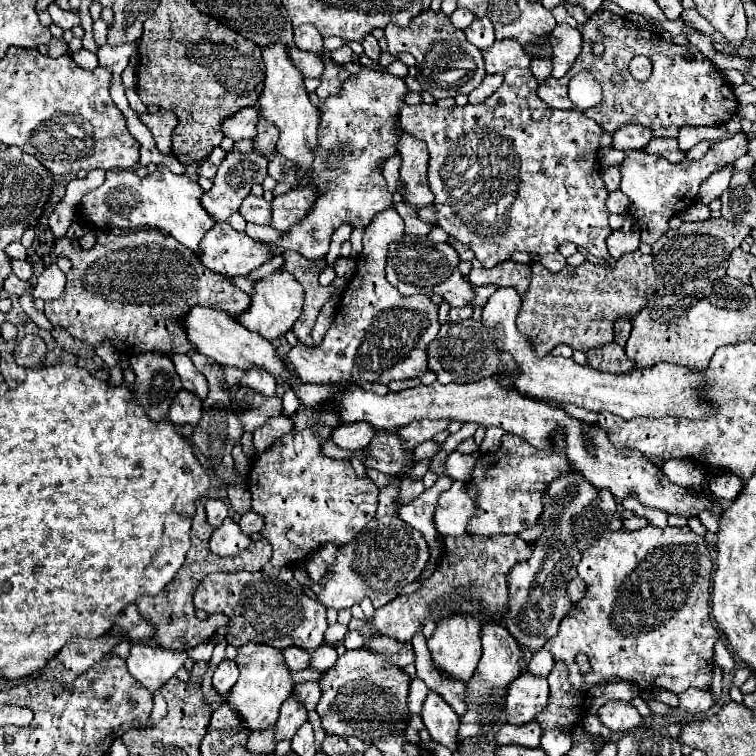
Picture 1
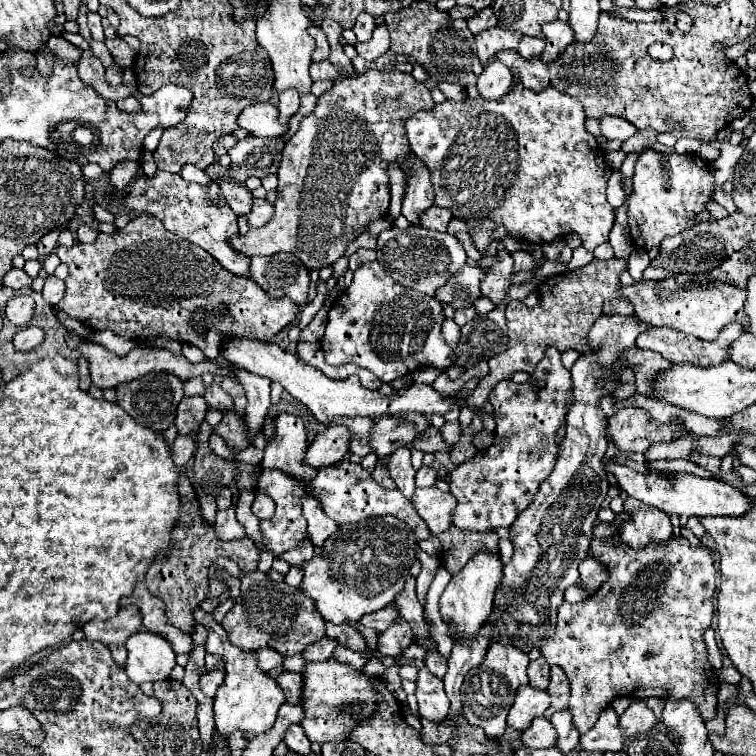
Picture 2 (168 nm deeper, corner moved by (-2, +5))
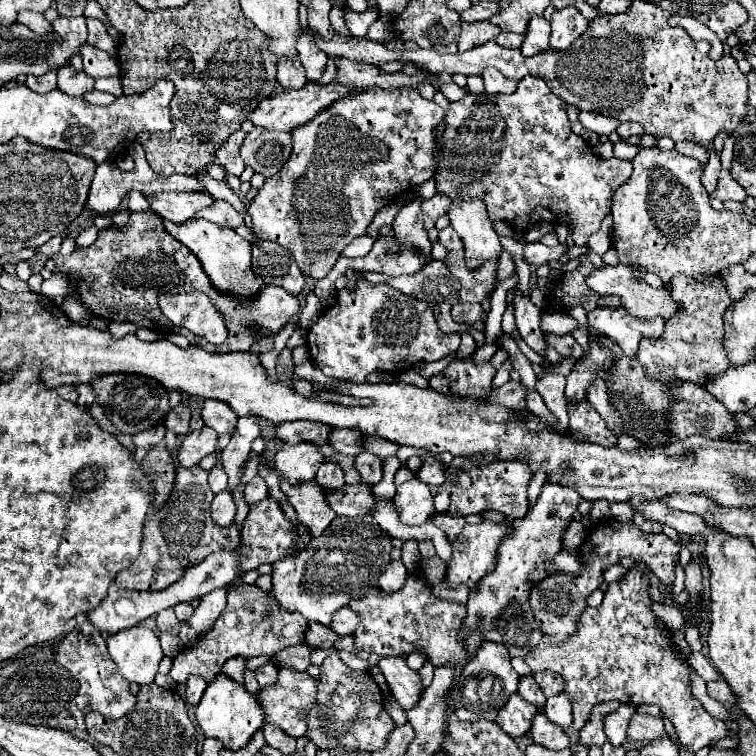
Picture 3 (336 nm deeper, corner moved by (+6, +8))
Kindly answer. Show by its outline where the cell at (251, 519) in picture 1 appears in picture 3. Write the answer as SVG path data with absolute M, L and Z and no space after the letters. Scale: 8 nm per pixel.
M255 476L245 484L245 500L247 500L247 504L257 504L259 500L263 500L267 496L269 496L267 494L267 484L265 484L265 480L261 476Z

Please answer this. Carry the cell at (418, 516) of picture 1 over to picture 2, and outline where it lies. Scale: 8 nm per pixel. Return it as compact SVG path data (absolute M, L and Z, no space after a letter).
M401 447L397 449L389 463L387 463L387 469L389 469L389 475L391 479L395 481L395 485L403 491L403 495L411 501L413 497L413 491L415 491L415 483L413 479L415 478L416 470L411 464L411 451L406 447Z

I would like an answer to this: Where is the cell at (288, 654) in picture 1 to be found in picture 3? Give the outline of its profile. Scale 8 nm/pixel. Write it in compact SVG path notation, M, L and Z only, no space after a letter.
M233 658L227 664L223 664L223 668L221 668L221 674L229 676L231 680L237 680L237 682L243 682L243 672L245 672L245 658Z

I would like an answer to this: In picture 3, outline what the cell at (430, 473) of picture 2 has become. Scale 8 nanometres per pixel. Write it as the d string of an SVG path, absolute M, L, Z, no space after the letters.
M427 456L427 458L423 460L423 466L421 466L417 478L419 478L421 482L425 482L425 484L441 486L441 484L445 484L445 480L447 480L447 466L445 466L441 460L437 460L435 456Z

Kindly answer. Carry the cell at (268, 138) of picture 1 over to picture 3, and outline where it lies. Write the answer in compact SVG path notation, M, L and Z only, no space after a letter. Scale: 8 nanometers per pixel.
M277 60L277 80L283 88L301 88L307 84L299 60Z

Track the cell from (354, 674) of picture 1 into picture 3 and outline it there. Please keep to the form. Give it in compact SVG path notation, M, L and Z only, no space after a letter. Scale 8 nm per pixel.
M279 668L277 682L271 684L269 688L259 688L257 698L265 716L265 722L279 726L283 732L287 732L293 738L305 736L307 732L307 722L305 722L305 712L311 708L317 696L317 680L311 678L307 672L297 672L289 668Z

